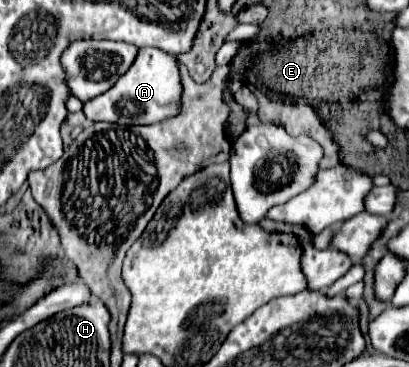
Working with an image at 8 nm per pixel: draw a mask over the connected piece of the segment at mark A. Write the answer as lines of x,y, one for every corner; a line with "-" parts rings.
141,47
131,67
117,79
111,91
105,91
83,105
83,113
91,121
107,121
119,125
147,125
177,113
181,93
179,67
175,57
153,47

